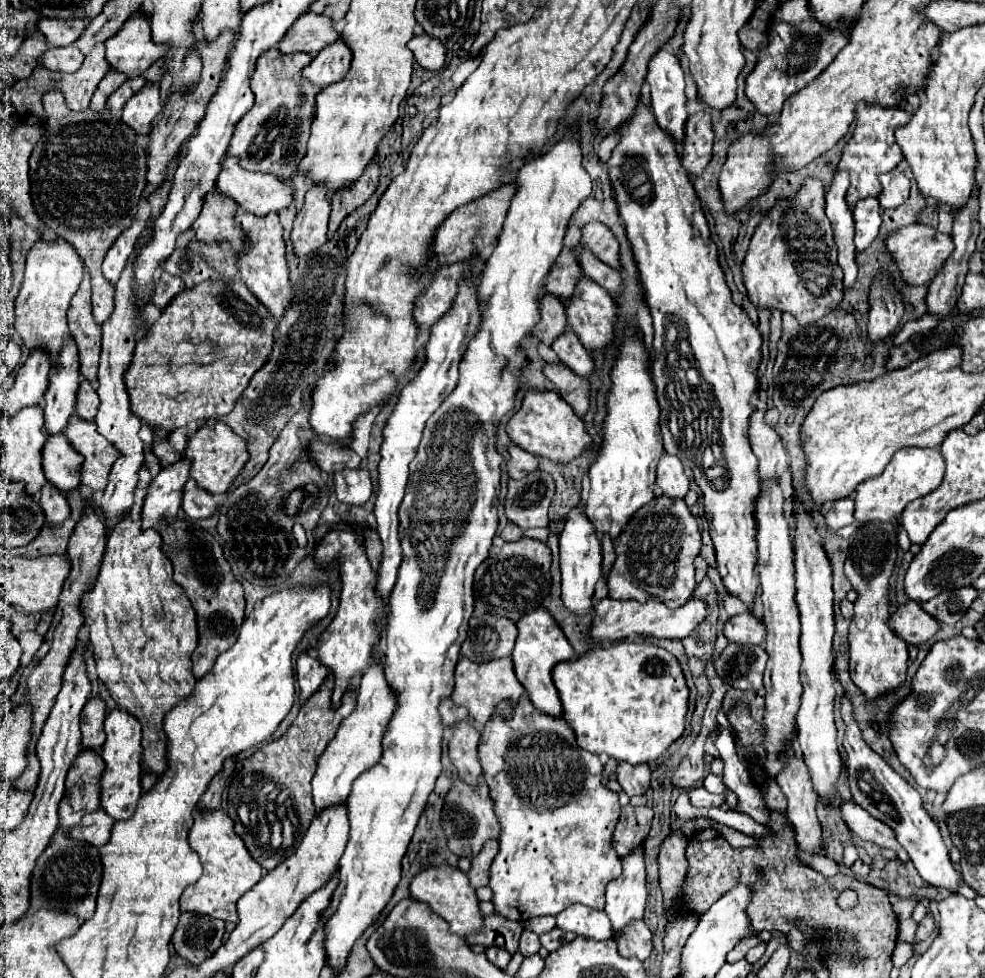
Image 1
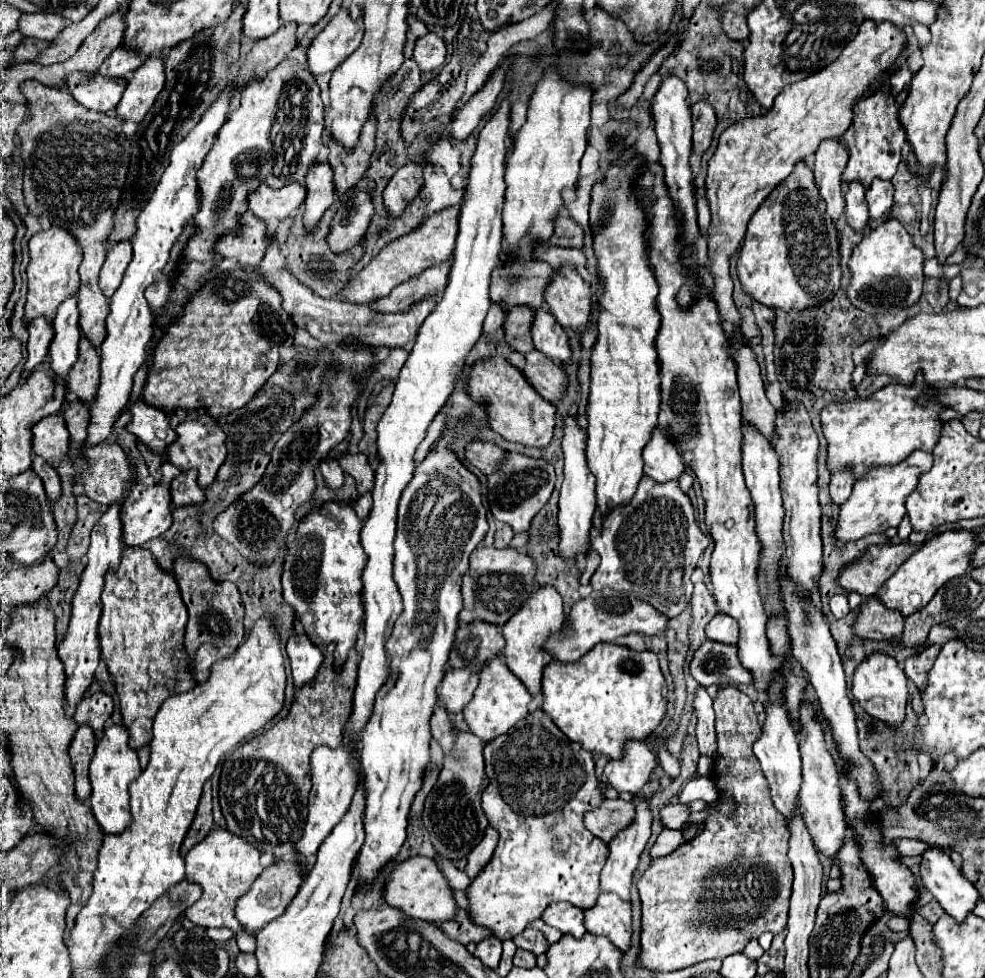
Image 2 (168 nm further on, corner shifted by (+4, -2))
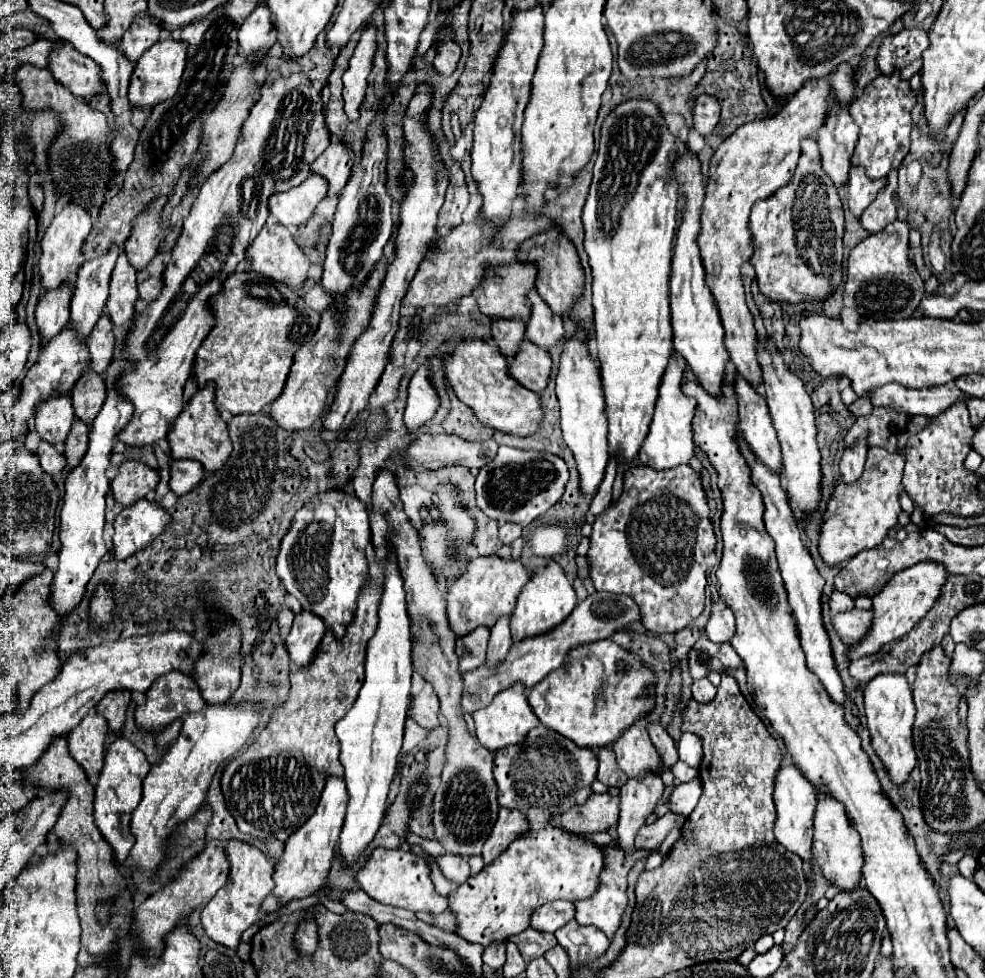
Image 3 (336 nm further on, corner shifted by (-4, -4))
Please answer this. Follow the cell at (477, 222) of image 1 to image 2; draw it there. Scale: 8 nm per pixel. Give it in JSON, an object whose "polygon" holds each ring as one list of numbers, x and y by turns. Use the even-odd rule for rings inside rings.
{"polygon":[[457,205,449,207,449,209,441,209,441,211,433,213,431,217,427,217,425,223,421,227,417,227,415,231,391,241,387,247,381,249,381,253,365,269,361,269,361,273,357,273,357,277,353,281,349,281,349,285,345,285,345,289,341,291,341,299,355,303,355,305,367,305,371,301,377,301,377,299,389,295,391,289,405,283,413,275,417,275,433,265,445,263,453,255,453,249,455,249,457,219,459,219]]}

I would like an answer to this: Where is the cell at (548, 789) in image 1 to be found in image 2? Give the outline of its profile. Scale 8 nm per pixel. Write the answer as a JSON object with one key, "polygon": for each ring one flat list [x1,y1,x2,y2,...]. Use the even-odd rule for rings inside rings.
{"polygon":[[533,711,529,713,525,719,521,719,513,729,509,729,505,735,489,741,485,745,485,773,489,777,489,787,483,791,483,811,489,819,489,823,493,827,499,829,501,837,499,837,499,843,497,843,497,849,489,861,489,865,485,865,485,869,471,881,471,885,467,887,467,899,469,899,469,917,475,925,479,927,485,927,491,931,491,935,495,935,497,939,505,941,505,939,513,939,517,933,521,933,531,921,539,919,541,913,545,911,545,907,553,901,567,901,575,907,581,907,581,909,587,909,591,907,595,901,597,901,597,895,599,895,599,873,607,861,607,845,595,837,593,833,589,833,585,827,583,827,583,813,595,809,601,805,603,801,603,795,599,791,599,781,595,777,595,763,593,763,593,757,589,751,581,749,581,745,569,741,565,735,563,735,563,749,561,749,561,731,559,727,543,713,543,711]]}

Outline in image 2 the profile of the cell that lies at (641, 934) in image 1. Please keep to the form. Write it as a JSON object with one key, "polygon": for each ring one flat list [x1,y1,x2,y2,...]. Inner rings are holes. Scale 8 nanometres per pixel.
{"polygon":[[601,893,597,903,585,913,585,929,607,937,617,949,627,951,631,939,631,903,613,895]]}

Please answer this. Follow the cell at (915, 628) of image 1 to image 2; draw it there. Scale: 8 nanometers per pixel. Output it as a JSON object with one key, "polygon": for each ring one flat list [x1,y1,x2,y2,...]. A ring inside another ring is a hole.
{"polygon":[[869,599,859,607,859,613,853,621,853,633,861,639,883,641,899,637,903,631,903,621,905,617,901,617,901,613,893,613,877,599]]}

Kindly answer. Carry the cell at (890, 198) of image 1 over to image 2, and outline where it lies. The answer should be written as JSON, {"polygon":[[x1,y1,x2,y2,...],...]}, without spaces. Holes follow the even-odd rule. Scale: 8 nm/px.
{"polygon":[[875,179,871,183,871,187,867,189,865,197,869,203,869,217,881,219,893,207,893,185,891,185,891,181]]}

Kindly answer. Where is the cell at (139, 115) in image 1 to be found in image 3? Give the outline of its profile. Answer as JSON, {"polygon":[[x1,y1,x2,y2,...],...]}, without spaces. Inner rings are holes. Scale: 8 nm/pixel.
{"polygon":[[173,37,161,39,151,49,147,49,135,63,135,71,131,75,131,85,129,85,129,103,133,107,143,109,143,107,155,107,171,99,179,89,183,69,185,69,185,43,175,41]]}

